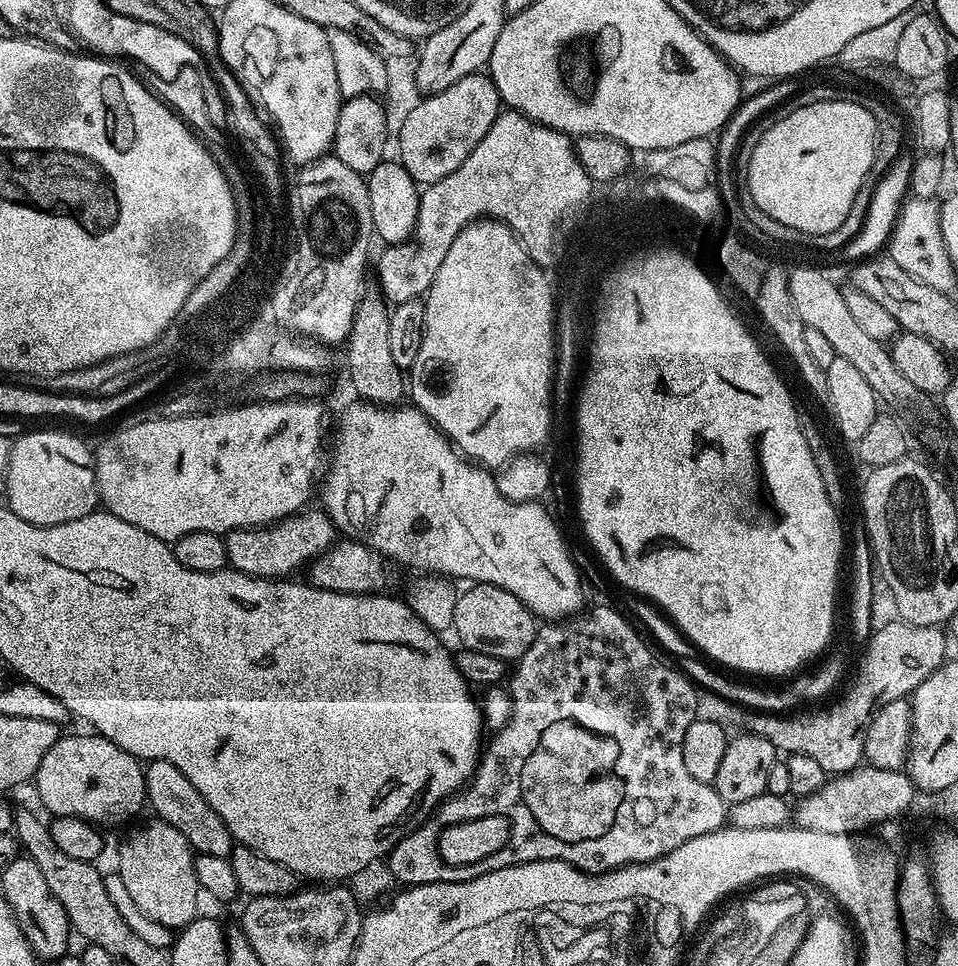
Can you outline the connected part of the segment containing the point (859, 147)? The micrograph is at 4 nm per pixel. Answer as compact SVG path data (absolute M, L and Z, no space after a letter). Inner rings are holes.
M855 99L802 106L778 122L776 128L767 130L755 147L747 183L754 194L754 201L766 210L770 219L782 222L782 226L794 226L794 230L802 230L808 236L821 236L830 234L830 230L838 230L838 226L846 222L854 194L858 194L858 186L862 186L875 158L877 131L875 117L870 110L856 104Z

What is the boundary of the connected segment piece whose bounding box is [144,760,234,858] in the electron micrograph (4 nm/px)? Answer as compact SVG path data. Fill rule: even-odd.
M165 760L147 761L144 768L144 785L147 803L150 808L152 804L155 815L174 826L175 830L181 831L196 854L231 857L234 841L226 822L218 818L210 802L206 802L206 798L202 798L202 794L194 790L194 782L190 782L190 778L186 778L186 774L178 770L178 766Z

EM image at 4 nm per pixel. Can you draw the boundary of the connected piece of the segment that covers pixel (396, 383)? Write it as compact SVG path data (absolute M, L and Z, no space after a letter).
M365 295L354 314L352 329L346 341L348 347L348 376L361 401L381 406L396 406L406 396L406 376L394 362L390 351L390 308L379 295Z

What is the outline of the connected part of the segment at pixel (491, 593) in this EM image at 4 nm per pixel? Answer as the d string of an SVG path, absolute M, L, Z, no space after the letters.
M473 583L465 592L461 591L454 606L452 628L460 635L460 644L482 654L490 654L505 662L515 662L534 642L538 627L537 617L514 594L493 584Z

